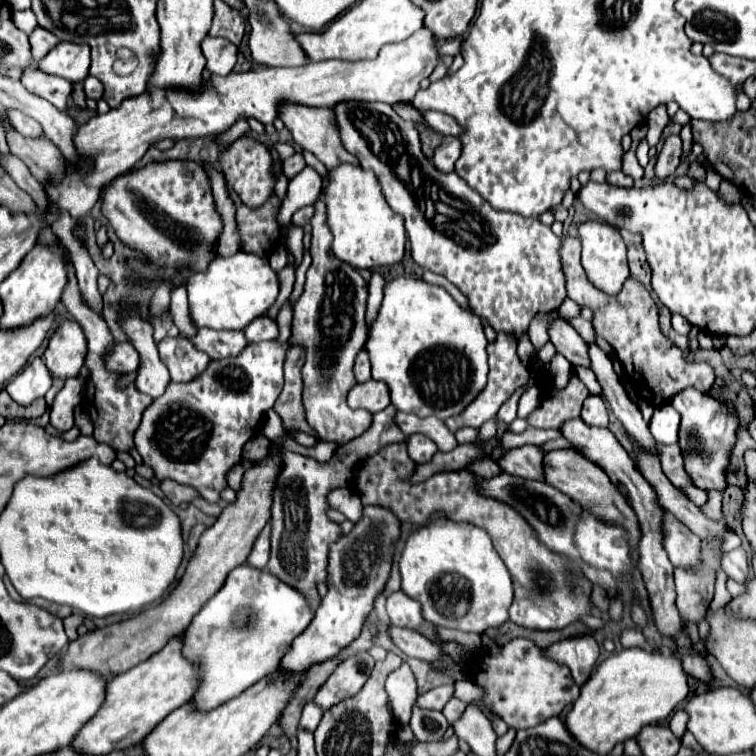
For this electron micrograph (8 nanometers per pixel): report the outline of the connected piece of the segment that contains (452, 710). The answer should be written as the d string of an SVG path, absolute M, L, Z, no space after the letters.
M451 698L451 700L445 704L443 714L445 714L445 718L447 718L449 722L455 722L455 720L463 714L463 710L465 710L465 702L459 700L459 698Z

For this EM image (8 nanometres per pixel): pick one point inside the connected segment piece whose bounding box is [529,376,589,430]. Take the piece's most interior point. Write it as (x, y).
(564, 405)

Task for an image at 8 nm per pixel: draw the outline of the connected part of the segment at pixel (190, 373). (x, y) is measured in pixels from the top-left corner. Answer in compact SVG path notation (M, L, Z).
M165 338L157 344L163 364L171 372L171 382L191 382L197 374L205 372L209 358L195 350L185 338Z

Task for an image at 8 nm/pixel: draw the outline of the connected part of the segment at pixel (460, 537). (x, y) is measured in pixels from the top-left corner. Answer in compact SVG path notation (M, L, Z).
M439 516L427 526L413 530L403 546L399 572L401 590L421 604L423 618L431 624L481 634L509 620L509 606L513 602L509 570L493 550L485 530L473 524Z

